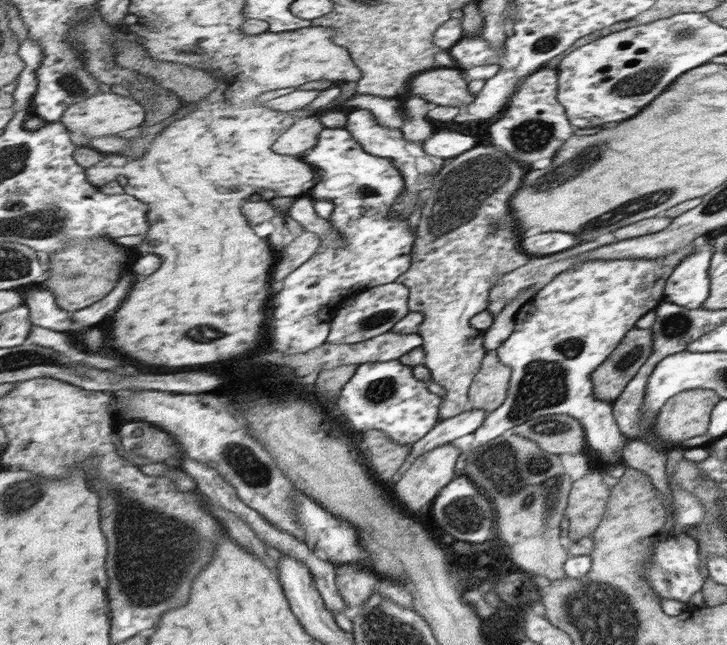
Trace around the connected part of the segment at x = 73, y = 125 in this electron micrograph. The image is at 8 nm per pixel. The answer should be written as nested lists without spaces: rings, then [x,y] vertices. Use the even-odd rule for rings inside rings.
[[[102,91],[70,106],[70,110],[66,111],[61,121],[68,126],[78,146],[88,147],[91,146],[91,140],[94,137],[126,134],[126,130],[132,130],[136,126],[146,126],[146,110],[134,98],[128,98],[112,91],[110,93]]]

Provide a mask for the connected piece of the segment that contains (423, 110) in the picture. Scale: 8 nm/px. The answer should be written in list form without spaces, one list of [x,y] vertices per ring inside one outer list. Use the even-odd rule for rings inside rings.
[[[420,96],[408,97],[403,104],[404,124],[402,124],[402,132],[408,142],[418,142],[422,145],[432,136],[436,125],[429,119],[428,111],[436,105]]]

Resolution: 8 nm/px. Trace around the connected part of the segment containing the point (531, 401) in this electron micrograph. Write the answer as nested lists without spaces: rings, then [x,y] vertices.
[[[706,235],[699,237],[698,240],[692,240],[684,248],[664,258],[654,258],[654,260],[624,258],[624,260],[606,260],[606,262],[590,260],[584,264],[576,264],[572,270],[558,274],[554,280],[530,297],[517,311],[510,337],[496,349],[500,362],[512,368],[508,394],[503,404],[492,413],[488,413],[484,424],[473,432],[474,440],[469,447],[469,452],[508,433],[510,429],[527,422],[528,419],[564,414],[578,420],[582,425],[586,431],[588,445],[599,454],[599,463],[603,466],[624,464],[622,449],[628,445],[630,439],[622,434],[617,425],[616,416],[613,414],[613,403],[596,400],[590,373],[612,356],[613,351],[628,336],[629,330],[636,328],[636,321],[640,320],[648,310],[652,311],[652,308],[660,304],[662,296],[665,296],[662,290],[665,290],[665,283],[672,276],[673,271],[686,259],[686,255],[692,253],[696,245],[704,243],[704,239]]]

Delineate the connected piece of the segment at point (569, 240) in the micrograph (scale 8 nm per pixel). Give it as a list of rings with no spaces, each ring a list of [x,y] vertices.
[[[546,232],[546,234],[536,234],[530,238],[522,238],[522,250],[530,256],[548,256],[548,254],[558,254],[562,250],[568,250],[576,244],[574,234],[566,232]]]

